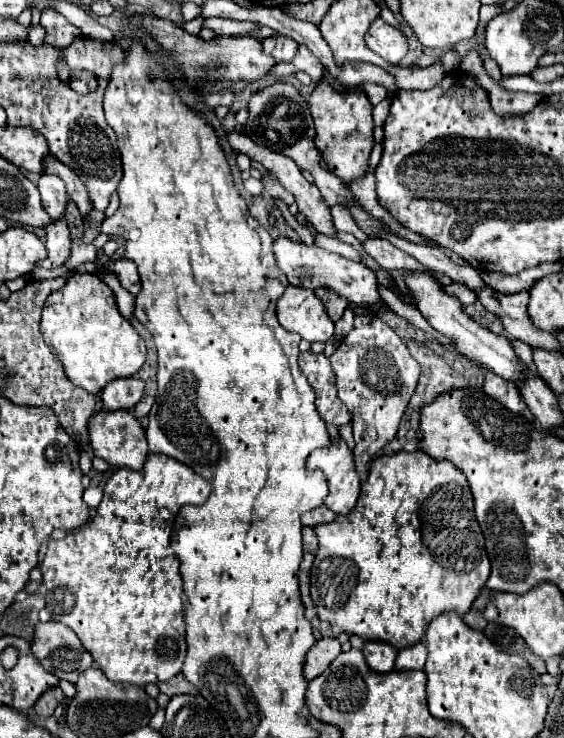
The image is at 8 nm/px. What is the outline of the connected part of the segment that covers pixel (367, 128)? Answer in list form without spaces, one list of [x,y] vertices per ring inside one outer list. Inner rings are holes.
[[[326,78],[318,82],[314,92],[308,98],[308,106],[314,118],[314,128],[316,128],[316,146],[318,150],[324,152],[324,160],[338,178],[344,182],[362,178],[368,166],[368,156],[374,146],[372,140],[372,104],[368,96],[364,94],[362,88],[348,90],[348,92],[338,92],[334,90]]]

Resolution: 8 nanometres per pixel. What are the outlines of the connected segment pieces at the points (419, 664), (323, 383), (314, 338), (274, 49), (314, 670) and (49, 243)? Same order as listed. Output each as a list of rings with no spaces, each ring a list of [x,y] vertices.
[[[418,642],[418,644],[410,646],[410,648],[400,650],[398,660],[396,660],[396,668],[398,670],[422,670],[424,662],[426,662],[426,656],[428,656],[426,644]]]
[[[304,352],[300,354],[300,370],[308,378],[310,386],[316,390],[316,408],[326,424],[346,426],[350,424],[350,412],[344,408],[342,400],[336,396],[336,376],[324,354]]]
[[[286,288],[286,292],[276,302],[276,316],[278,322],[288,330],[300,334],[308,342],[328,342],[334,336],[334,324],[326,316],[326,310],[322,308],[322,302],[314,296],[314,292],[306,288]]]
[[[282,34],[272,36],[272,38],[264,38],[262,46],[264,46],[264,52],[268,56],[276,58],[278,62],[290,62],[298,50],[298,44],[294,40],[290,40],[288,36],[282,36]]]
[[[336,638],[318,640],[306,654],[306,662],[304,662],[306,680],[312,680],[312,678],[320,676],[340,652],[342,652],[342,646]]]
[[[64,218],[52,220],[46,228],[46,250],[48,250],[48,258],[42,260],[44,268],[56,268],[62,266],[68,256],[70,256],[70,232],[66,226]]]

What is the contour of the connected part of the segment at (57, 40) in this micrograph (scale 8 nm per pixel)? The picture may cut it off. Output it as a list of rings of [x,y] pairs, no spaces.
[[[44,10],[40,26],[46,30],[44,44],[52,44],[56,48],[68,48],[78,36],[82,36],[80,28],[70,24],[62,14],[54,10]]]

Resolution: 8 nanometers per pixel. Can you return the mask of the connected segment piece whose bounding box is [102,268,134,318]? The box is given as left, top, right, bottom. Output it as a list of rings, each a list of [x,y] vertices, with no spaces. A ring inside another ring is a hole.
[[[102,268],[102,274],[104,274],[106,284],[112,288],[114,296],[116,296],[116,304],[118,304],[120,312],[122,312],[126,318],[130,318],[130,316],[132,316],[132,306],[134,306],[134,296],[132,296],[128,290],[124,290],[124,288],[120,286],[120,282],[118,282],[118,278],[114,276],[112,270],[106,272],[106,270]]]

